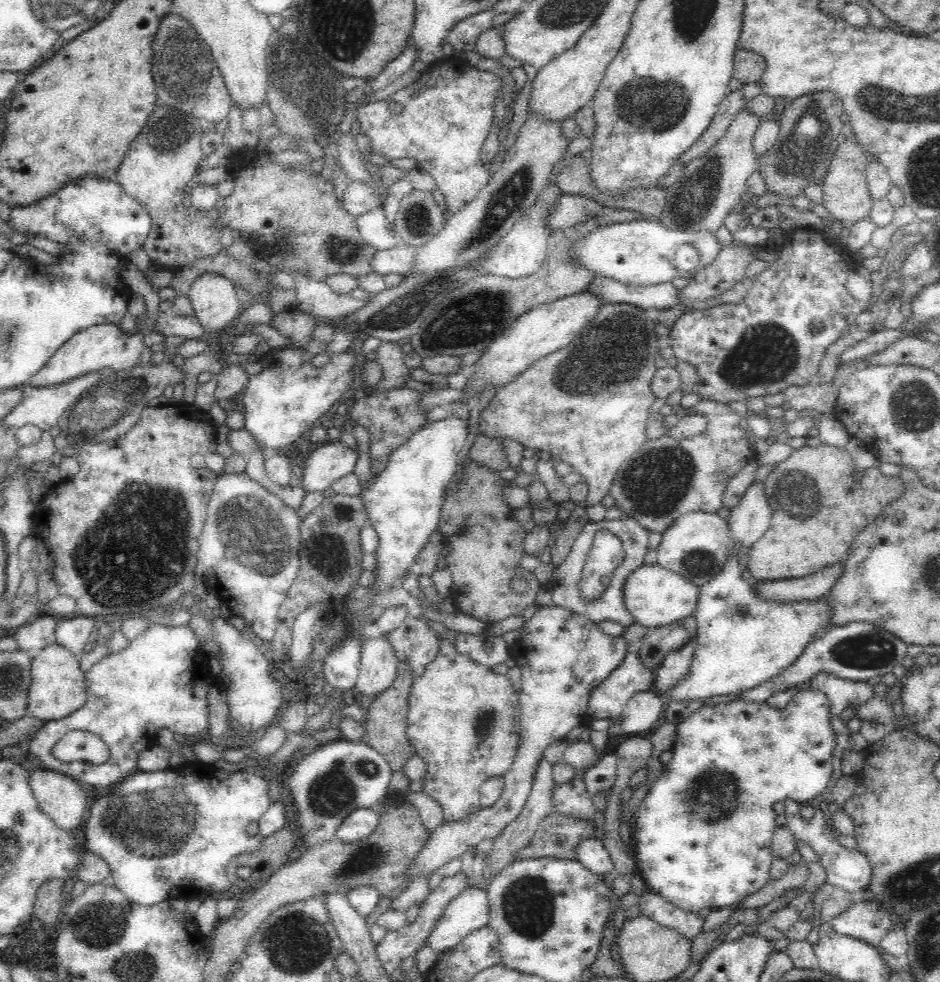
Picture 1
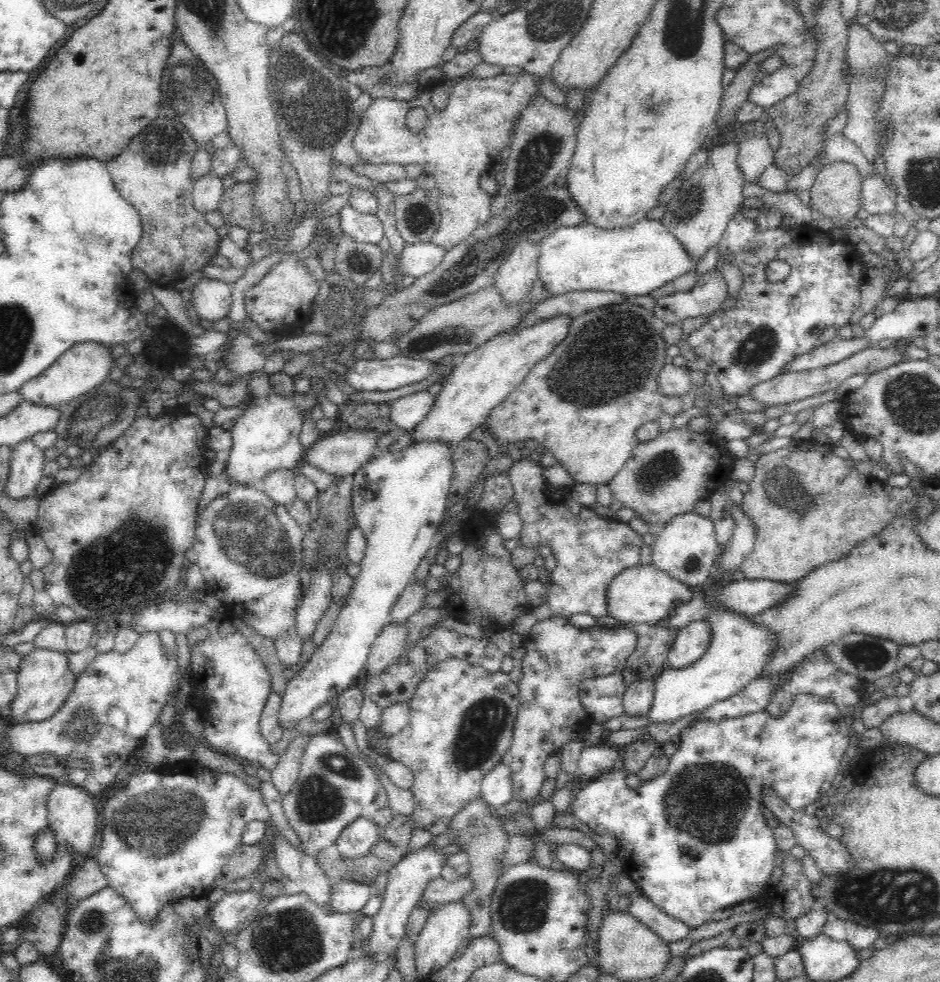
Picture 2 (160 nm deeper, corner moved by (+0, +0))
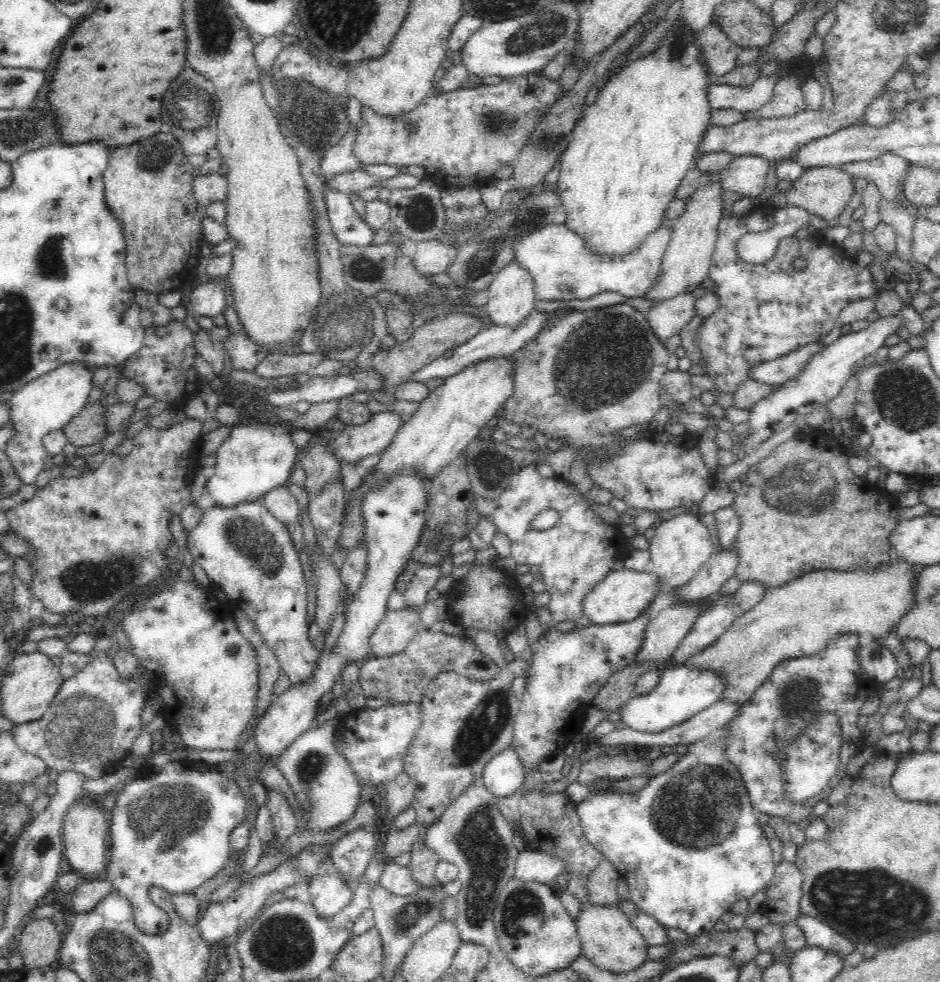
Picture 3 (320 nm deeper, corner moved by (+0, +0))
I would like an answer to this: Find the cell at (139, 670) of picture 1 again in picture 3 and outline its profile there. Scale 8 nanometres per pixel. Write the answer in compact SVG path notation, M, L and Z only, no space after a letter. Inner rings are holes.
M98 653L95 658L93 658L82 670L80 670L80 672L77 672L70 678L64 679L64 682L60 684L60 688L58 688L58 692L56 692L56 696L54 696L51 702L51 706L47 708L47 712L40 719L16 725L12 728L11 733L14 735L16 744L24 752L40 757L40 759L46 763L48 772L53 770L58 774L62 771L74 771L84 774L90 779L104 778L104 774L112 774L116 768L121 766L123 759L130 755L131 746L134 744L136 737L140 734L140 713L145 697L149 698L149 693L144 695L144 689L142 689L142 686L140 685L140 678L136 672L131 676L129 681L126 681L126 679L122 679L122 677L118 675L118 671L116 671L113 666L112 653Z

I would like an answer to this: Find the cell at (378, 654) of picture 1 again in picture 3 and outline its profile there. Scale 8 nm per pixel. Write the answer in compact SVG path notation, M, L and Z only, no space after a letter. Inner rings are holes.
M406 607L384 614L369 639L370 655L384 657L403 652L422 629L420 611Z

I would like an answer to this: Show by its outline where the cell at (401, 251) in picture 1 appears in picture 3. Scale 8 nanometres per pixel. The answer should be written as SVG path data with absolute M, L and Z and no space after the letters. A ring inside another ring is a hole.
M439 240L421 241L413 254L414 266L421 274L447 273L456 255L457 249L441 244Z

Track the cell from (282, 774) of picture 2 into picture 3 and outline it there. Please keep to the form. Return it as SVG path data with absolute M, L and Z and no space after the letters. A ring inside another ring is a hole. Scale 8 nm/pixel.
M267 791L265 805L271 812L274 840L272 842L261 842L262 852L260 858L275 854L281 848L281 845L286 842L286 839L292 836L297 828L300 828L294 811L288 807L282 793Z

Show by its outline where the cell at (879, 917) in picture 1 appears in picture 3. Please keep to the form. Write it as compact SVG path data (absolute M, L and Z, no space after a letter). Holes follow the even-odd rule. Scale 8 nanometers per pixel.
M798 915L794 918L798 929L804 933L804 944L806 947L816 946L828 953L838 955L840 959L854 950L859 950L856 943L848 938L834 932L834 929L825 922L820 922L808 915Z

